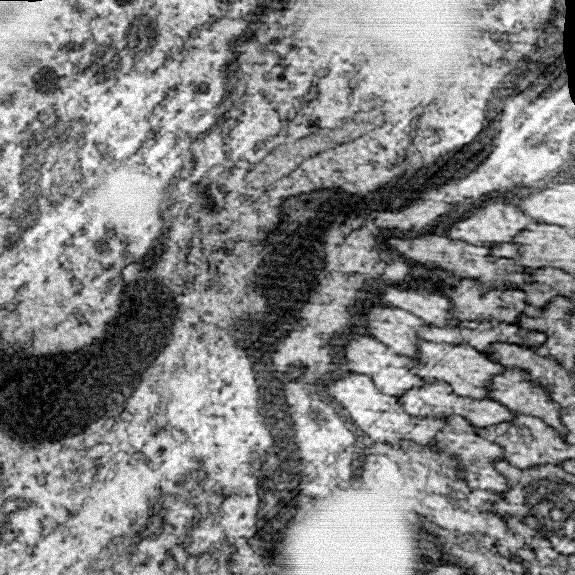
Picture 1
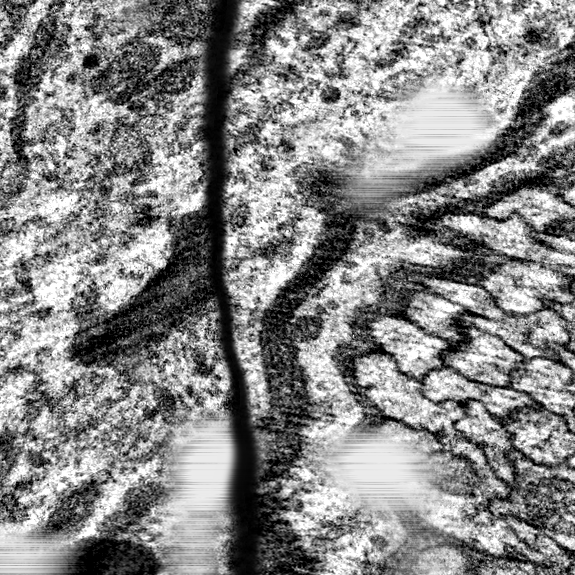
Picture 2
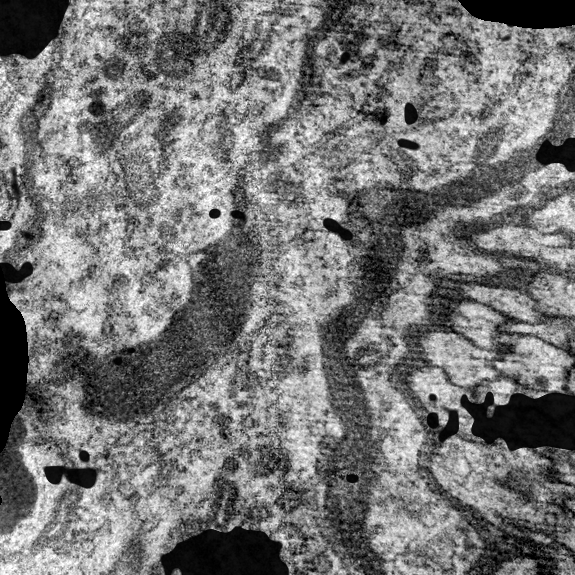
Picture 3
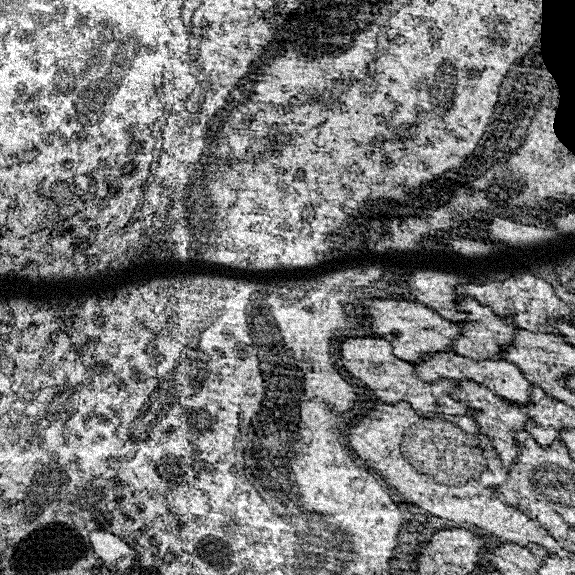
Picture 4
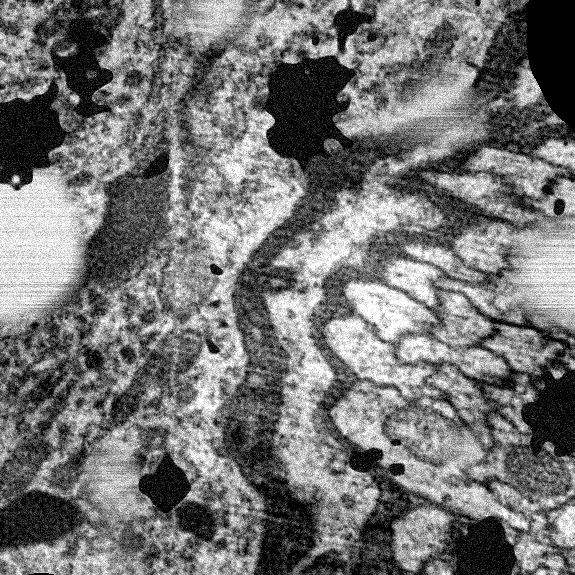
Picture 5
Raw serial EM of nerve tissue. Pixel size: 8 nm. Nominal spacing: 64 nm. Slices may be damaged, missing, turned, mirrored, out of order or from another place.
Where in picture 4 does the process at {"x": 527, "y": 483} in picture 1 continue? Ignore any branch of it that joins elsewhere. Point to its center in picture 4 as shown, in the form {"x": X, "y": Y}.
{"x": 549, "y": 474}

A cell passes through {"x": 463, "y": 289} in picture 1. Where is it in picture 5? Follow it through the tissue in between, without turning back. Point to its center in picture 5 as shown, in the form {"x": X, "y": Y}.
{"x": 484, "y": 246}

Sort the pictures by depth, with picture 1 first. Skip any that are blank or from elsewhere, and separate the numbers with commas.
1, 3, 2, 5, 4

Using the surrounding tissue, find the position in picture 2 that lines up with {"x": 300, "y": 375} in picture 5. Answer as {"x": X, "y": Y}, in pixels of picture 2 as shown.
{"x": 334, "y": 417}

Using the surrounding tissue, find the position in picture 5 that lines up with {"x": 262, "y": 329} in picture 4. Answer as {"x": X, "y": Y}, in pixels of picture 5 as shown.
{"x": 255, "y": 311}

